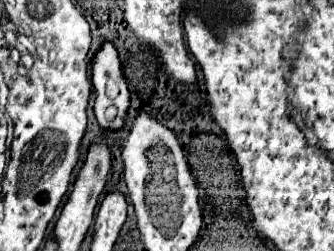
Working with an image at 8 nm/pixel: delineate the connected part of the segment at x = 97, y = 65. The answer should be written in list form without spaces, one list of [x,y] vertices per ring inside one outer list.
[[[106,42],[92,62],[92,86],[96,90],[94,114],[102,130],[120,130],[130,108],[128,84],[122,76],[122,66],[116,48]]]

